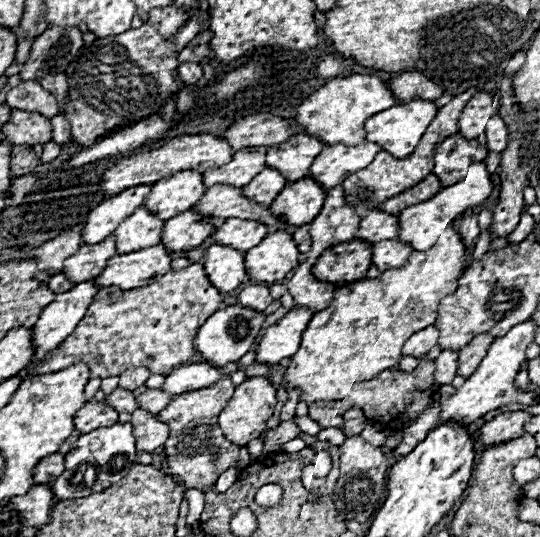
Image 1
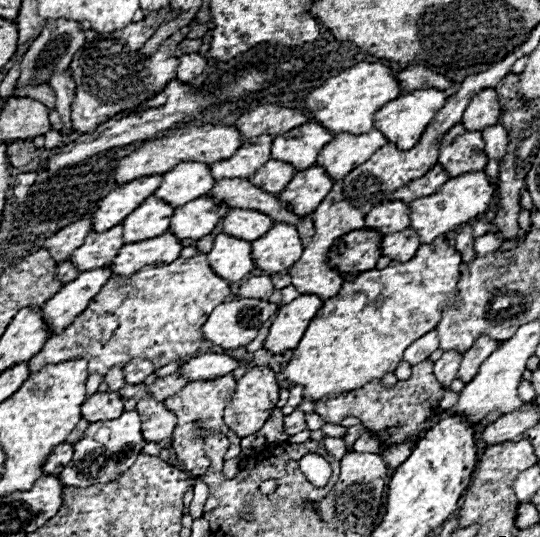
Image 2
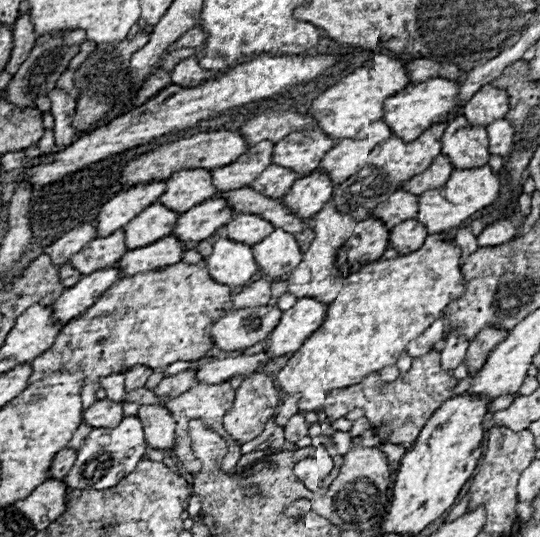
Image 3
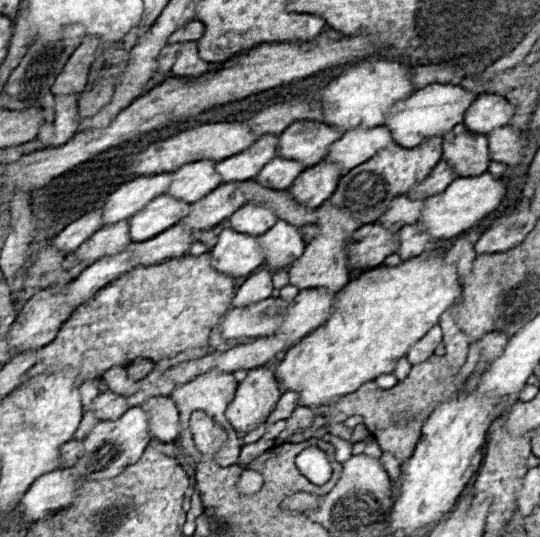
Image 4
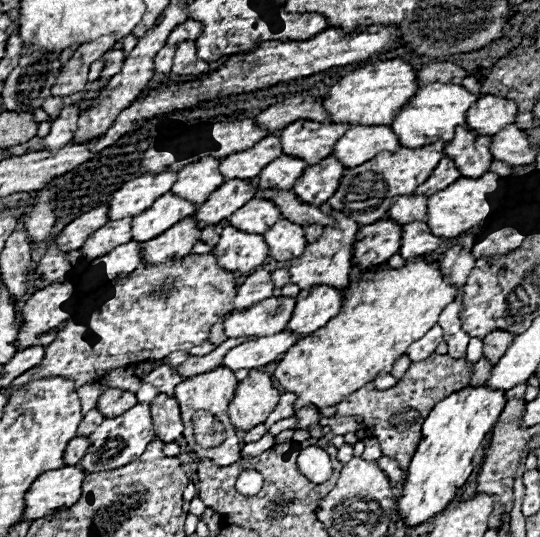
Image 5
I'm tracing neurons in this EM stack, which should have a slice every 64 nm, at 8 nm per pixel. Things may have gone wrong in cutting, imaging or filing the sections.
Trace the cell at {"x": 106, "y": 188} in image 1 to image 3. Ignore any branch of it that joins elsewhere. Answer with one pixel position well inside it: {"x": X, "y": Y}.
{"x": 203, "y": 150}

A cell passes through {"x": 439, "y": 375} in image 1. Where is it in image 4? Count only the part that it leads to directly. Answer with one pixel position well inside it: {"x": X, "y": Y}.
{"x": 457, "y": 346}

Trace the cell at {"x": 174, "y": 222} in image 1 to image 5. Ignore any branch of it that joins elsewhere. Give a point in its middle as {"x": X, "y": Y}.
{"x": 231, "y": 195}

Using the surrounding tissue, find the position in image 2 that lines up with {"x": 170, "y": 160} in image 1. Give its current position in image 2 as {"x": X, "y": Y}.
{"x": 173, "y": 152}

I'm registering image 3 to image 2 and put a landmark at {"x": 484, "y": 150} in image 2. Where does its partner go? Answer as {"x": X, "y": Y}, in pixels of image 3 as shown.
{"x": 486, "y": 143}

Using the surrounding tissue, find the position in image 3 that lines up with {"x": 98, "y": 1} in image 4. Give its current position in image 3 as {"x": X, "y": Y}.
{"x": 96, "y": 8}

